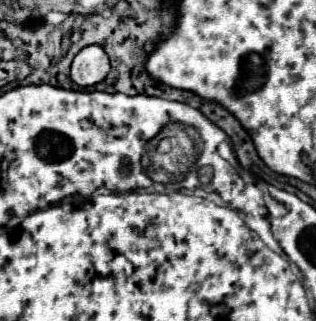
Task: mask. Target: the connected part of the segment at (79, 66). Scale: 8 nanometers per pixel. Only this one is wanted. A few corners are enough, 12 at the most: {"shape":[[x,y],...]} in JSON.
{"shape":[[100,46],[82,48],[70,68],[78,86],[94,86],[110,72]]}

